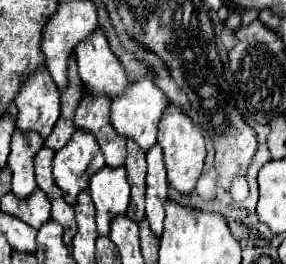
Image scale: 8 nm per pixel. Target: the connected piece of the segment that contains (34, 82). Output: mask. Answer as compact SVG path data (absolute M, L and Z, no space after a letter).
M40 68L24 82L16 106L16 126L22 132L38 132L46 140L60 118L60 92L46 68Z

